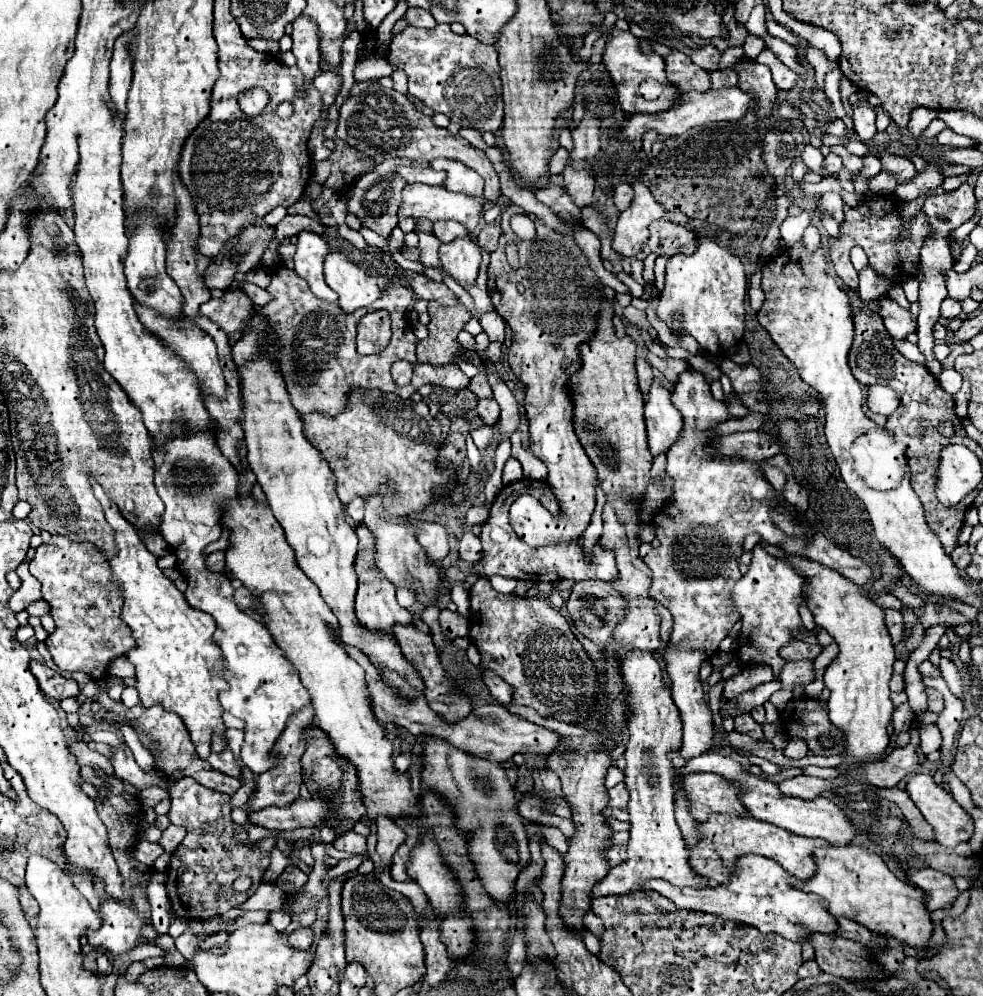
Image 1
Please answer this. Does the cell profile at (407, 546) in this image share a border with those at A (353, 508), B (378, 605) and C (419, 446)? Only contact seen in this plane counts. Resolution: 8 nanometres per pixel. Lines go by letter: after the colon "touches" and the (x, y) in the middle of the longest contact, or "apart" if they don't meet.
A: touches (363, 509)
B: touches (374, 555)
C: touches (386, 503)

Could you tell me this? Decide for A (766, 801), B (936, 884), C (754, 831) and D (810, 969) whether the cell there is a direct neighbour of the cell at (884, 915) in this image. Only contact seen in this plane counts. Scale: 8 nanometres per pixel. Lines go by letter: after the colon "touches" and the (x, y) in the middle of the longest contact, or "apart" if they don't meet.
A: touches (838, 847)
B: touches (923, 892)
C: touches (814, 865)
D: apart

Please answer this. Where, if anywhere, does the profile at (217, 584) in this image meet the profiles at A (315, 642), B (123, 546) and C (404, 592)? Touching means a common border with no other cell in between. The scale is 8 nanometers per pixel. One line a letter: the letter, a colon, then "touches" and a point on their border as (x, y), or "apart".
A: touches (288, 661)
B: touches (216, 647)
C: apart

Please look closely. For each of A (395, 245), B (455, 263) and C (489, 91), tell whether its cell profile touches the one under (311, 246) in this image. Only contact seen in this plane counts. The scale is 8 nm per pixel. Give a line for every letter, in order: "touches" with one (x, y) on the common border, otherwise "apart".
A: apart
B: apart
C: apart

